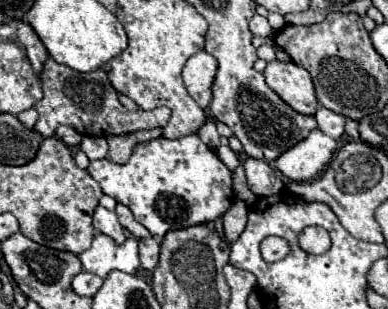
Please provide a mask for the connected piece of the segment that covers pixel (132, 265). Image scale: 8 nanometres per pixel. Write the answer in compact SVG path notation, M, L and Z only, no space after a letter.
M97 234L93 238L91 248L85 250L79 258L87 272L93 272L101 278L107 278L111 270L133 274L141 268L137 254L137 240L133 236L129 236L123 244L117 244L113 238Z

